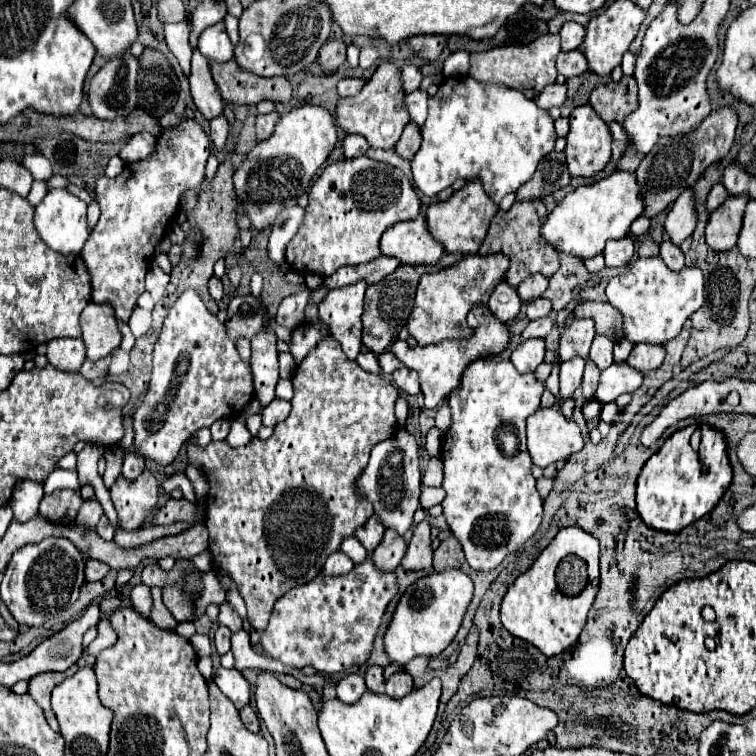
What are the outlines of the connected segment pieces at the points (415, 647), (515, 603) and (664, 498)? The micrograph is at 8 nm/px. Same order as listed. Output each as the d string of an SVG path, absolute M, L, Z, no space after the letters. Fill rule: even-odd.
M455 569L431 573L401 595L391 623L385 629L385 653L391 663L405 667L413 657L437 657L455 637L465 609L473 597L473 583L467 575Z
M581 527L561 529L557 533L557 537L535 559L535 563L523 575L519 575L519 579L509 587L507 595L503 597L503 603L501 603L503 627L511 635L521 637L527 643L535 645L539 651L543 651L549 657L559 655L565 649L571 649L575 645L581 629L585 627L587 613L599 591L599 557L601 557L599 541L591 533L583 531Z
M693 423L693 425L673 433L663 443L663 447L641 469L639 481L637 481L637 511L639 511L641 519L647 523L647 527L657 529L657 531L667 531L667 533L679 533L687 525L691 525L697 519L701 519L703 515L711 513L711 509L715 509L715 505L721 501L721 497L729 489L731 481L733 481L733 469L731 469L729 455L727 455L725 433L707 423ZM697 429L701 429L701 443L697 449L693 449L691 435Z

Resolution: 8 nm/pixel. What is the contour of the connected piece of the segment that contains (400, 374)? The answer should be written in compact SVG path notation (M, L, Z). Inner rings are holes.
M407 367L395 369L395 371L393 371L393 381L395 381L395 385L397 385L403 393L407 393L407 395L417 395L417 393L421 391L415 371L411 371L411 369L407 369Z

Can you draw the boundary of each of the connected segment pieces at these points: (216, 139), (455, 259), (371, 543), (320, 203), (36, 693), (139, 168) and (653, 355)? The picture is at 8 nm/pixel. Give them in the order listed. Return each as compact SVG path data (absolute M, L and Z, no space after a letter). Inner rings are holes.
M221 115L219 119L213 119L211 121L211 131L209 131L209 137L215 145L217 151L221 151L225 147L225 141L227 141L227 133L229 133L229 125L227 125L227 119Z
M443 255L435 265L431 267L403 267L399 265L389 277L385 277L377 285L369 285L365 293L365 309L363 309L363 345L375 353L383 353L391 341L397 339L399 331L403 329L403 323L407 321L407 315L411 313L415 289L419 285L419 279L425 273L437 273L441 269L453 267L459 263L463 255Z
M373 515L363 527L359 527L359 531L355 531L355 537L357 537L359 543L371 553L371 551L379 545L383 533L385 533L385 527L383 527L383 525L379 523L379 519L375 519L375 515Z
M363 155L327 165L313 183L305 209L305 223L289 241L285 261L293 271L329 277L343 265L377 259L383 231L395 223L415 219L421 211L421 201L401 169Z
M74 664L71 669L67 669L67 671L63 671L63 673L43 673L43 675L35 675L35 679L29 681L29 695L31 695L31 697L37 701L37 705L43 709L45 719L47 719L47 723L49 723L49 727L51 727L53 731L59 731L59 725L57 725L55 713L53 713L51 703L49 703L51 691L53 691L53 687L55 687L57 683L61 683L61 681L65 681L67 677L75 675L77 669L79 669L79 667Z
M185 119L179 125L163 131L163 135L157 139L155 151L149 157L125 165L121 175L113 179L109 177L97 179L95 199L101 207L101 217L91 233L91 239L87 241L87 247L83 249L83 261L91 275L93 303L111 305L119 321L127 321L131 317L131 311L137 305L137 299L145 291L145 273L155 257L155 247L169 235L167 231L171 229L181 207L181 195L201 185L209 153L211 153L211 141L203 133L201 125L191 119Z
M639 343L633 347L633 351L627 359L627 365L645 375L645 373L653 371L655 367L659 367L663 363L663 359L665 359L663 347L647 347L645 343Z

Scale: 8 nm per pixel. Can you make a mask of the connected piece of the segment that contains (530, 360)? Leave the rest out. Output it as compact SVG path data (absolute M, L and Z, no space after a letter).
M537 339L515 347L511 353L511 363L521 373L533 373L543 363L543 355L545 355L545 341Z

